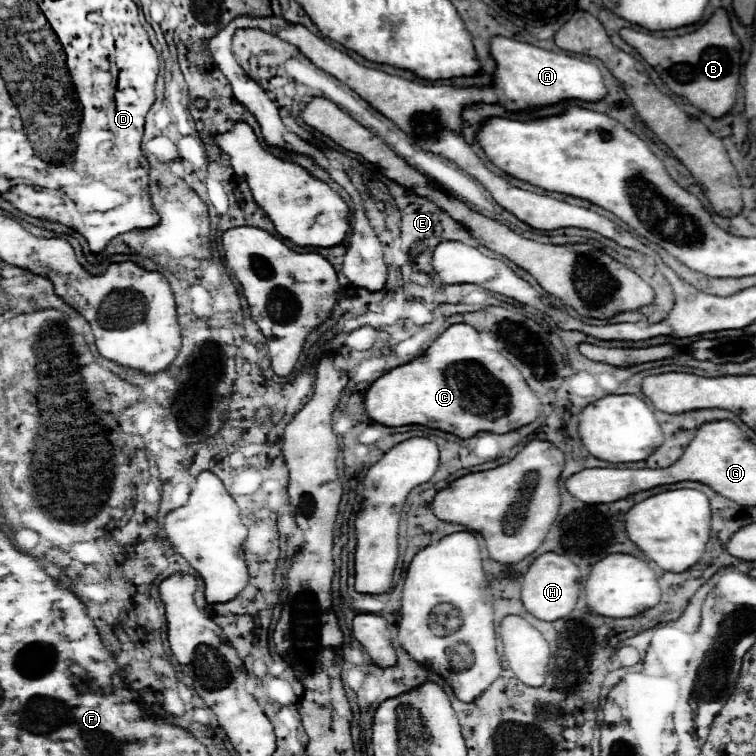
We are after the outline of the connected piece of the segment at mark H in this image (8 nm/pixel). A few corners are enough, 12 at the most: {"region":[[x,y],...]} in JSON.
{"region":[[562,554],[538,556],[522,602],[540,620],[568,616],[580,570]]}

